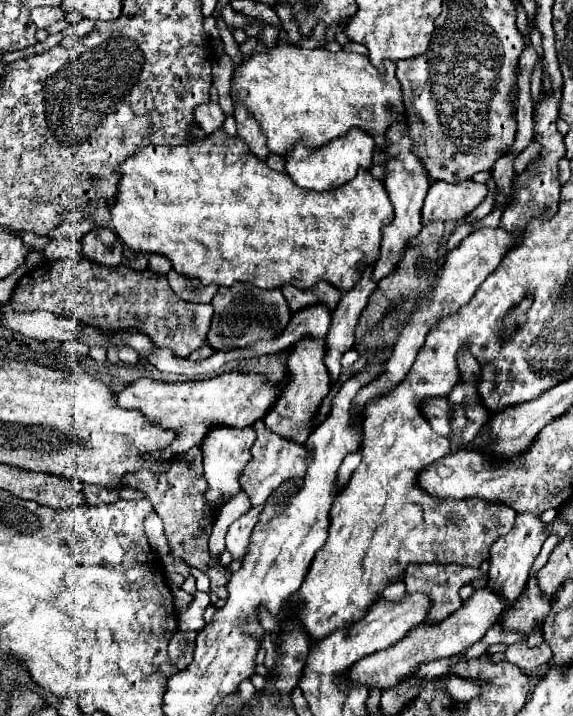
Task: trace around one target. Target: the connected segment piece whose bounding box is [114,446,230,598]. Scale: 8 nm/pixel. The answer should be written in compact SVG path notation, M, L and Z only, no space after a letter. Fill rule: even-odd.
M200 446L190 448L188 452L180 454L178 458L174 458L174 462L170 460L162 472L154 474L152 470L138 470L132 474L124 476L124 482L114 486L114 490L118 488L136 488L140 492L146 494L146 498L154 504L156 514L164 520L164 536L168 538L170 544L170 552L176 558L182 558L188 566L198 568L202 572L208 574L210 578L210 592L214 592L218 598L226 598L226 584L230 580L228 568L220 564L220 556L212 556L208 550L208 536L212 530L212 520L210 526L206 528L198 528L202 518L208 518L208 504L206 504L206 480L204 480L204 472L202 472L202 450Z

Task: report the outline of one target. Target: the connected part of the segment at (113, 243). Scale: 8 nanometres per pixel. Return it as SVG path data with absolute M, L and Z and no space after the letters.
M94 228L82 238L84 258L102 266L120 266L122 250L124 246L112 228Z

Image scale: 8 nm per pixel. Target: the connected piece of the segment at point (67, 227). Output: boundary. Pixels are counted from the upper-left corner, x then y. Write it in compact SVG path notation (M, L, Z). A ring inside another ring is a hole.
M86 220L86 222L78 222L78 224L70 224L70 222L62 222L56 230L52 230L50 234L48 234L48 238L52 240L52 238L68 238L68 240L80 240L88 230L92 230L94 228L94 224L90 222L90 220Z

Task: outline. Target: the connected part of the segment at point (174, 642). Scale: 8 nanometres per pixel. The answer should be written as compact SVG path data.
M176 632L168 644L168 656L172 664L182 670L192 660L192 650L196 646L196 632Z

